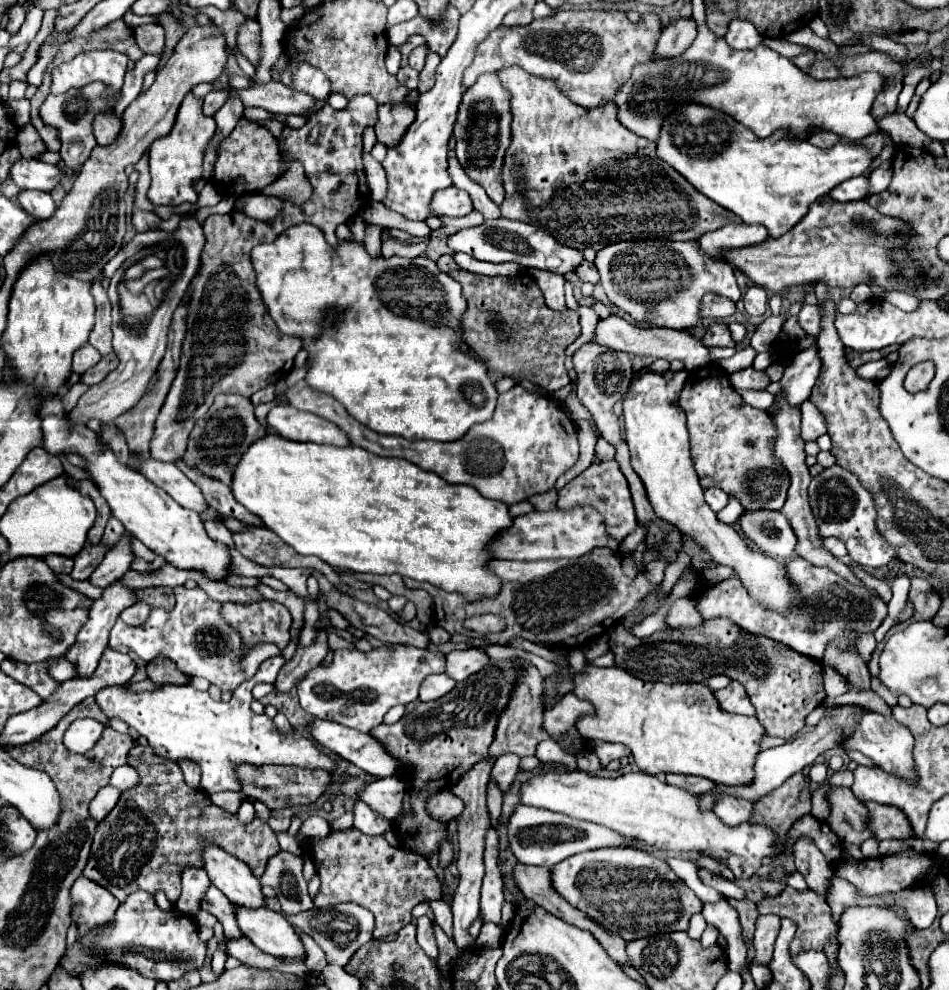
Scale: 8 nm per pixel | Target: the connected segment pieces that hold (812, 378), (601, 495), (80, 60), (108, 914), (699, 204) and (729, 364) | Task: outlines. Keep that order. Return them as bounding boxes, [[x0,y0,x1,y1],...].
[[780,347,822,409],[558,459,636,539],[50,51,128,99],[72,877,120,937],[498,67,736,251],[716,347,756,373]]

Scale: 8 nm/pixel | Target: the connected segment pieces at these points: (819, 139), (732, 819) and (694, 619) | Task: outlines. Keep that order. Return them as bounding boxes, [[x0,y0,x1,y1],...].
[[808,131,840,149],[712,795,752,825],[666,599,702,627]]

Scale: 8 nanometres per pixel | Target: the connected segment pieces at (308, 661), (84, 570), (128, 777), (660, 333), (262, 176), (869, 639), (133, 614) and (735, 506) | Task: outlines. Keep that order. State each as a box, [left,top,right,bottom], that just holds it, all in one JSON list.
[[274,629,328,691],[70,545,108,579],[110,765,138,789],[590,315,710,371],[214,119,280,195],[858,633,876,663],[120,601,150,627],[717,496,744,525]]

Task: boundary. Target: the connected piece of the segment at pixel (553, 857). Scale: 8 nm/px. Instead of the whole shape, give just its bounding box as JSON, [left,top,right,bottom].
[508,805,636,869]

